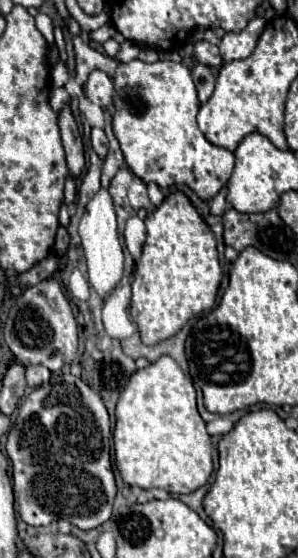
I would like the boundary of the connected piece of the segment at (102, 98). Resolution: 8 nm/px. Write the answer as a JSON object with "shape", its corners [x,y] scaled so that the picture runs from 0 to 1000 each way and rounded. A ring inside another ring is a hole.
{"shape":[[[309,127],[289,152],[282,152],[282,170],[309,185],[336,188],[342,195],[376,192],[376,142],[349,127]]]}

